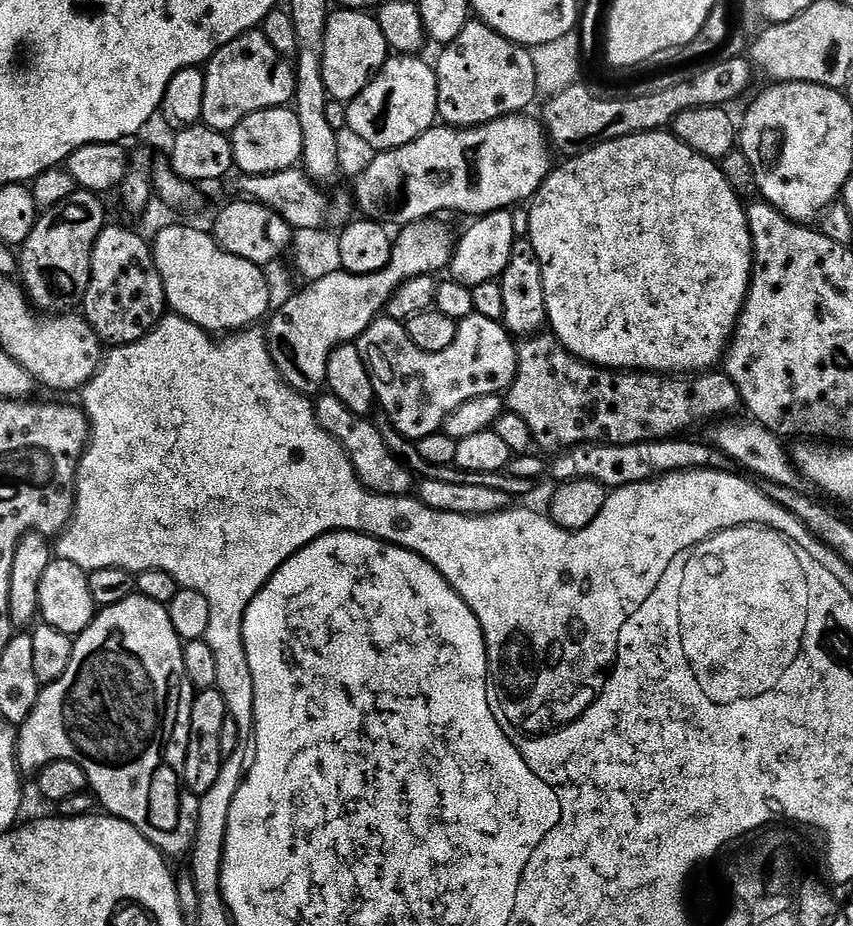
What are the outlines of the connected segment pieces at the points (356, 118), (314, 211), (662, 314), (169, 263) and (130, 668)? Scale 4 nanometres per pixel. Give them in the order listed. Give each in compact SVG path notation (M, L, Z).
M389 55L376 77L347 105L352 132L372 150L388 152L406 146L427 132L438 120L436 69L420 56Z
M299 167L287 168L274 174L241 175L239 179L239 195L241 197L255 200L257 204L274 210L294 230L298 228L305 228L306 230L323 229L328 216L334 223L341 223L340 225L353 219L354 200L349 193L348 196L344 192L338 193L333 198L332 205L328 208L327 198L320 193L323 191L308 177L308 173Z
M657 130L651 132L638 133L635 136L620 137L617 140L606 141L598 144L589 152L580 156L573 156L565 159L561 166L553 167L548 176L544 179L544 184L536 191L535 196L530 201L532 209L528 212L528 233L527 239L531 241L534 250L537 252L537 261L541 266L542 282L545 288L545 302L547 304L547 323L554 333L557 341L564 345L566 351L571 352L582 361L589 364L599 365L605 370L639 370L644 374L700 374L705 370L712 370L721 363L728 347L728 341L732 339L733 332L736 331L736 324L740 320L740 311L744 308L744 303L748 297L748 284L752 281L752 235L748 229L748 214L745 205L740 205L740 200L736 197L736 192L732 189L730 181L724 177L721 165L715 160L709 160L702 154L694 151L690 145L685 144L675 134L668 130Z
M172 224L151 241L167 307L209 334L235 334L256 326L270 312L265 269L216 245L215 235Z
M134 594L126 598L126 602L118 602L118 606L99 609L96 617L90 622L90 626L80 636L74 640L74 654L70 658L70 666L66 666L66 674L58 678L58 682L47 685L41 691L38 702L26 718L26 722L19 725L18 739L16 741L16 755L20 765L21 773L39 773L50 762L55 760L69 760L78 766L88 775L88 782L91 791L96 791L98 799L104 803L103 811L114 815L120 820L125 820L139 830L158 851L163 852L165 857L180 856L191 853L196 842L196 820L180 820L180 803L183 802L184 788L184 767L186 766L186 754L188 753L188 743L190 742L190 722L192 721L192 701L194 699L194 689L190 678L186 674L184 665L184 644L180 635L174 630L174 622L170 622L170 614L163 603L151 600L148 596Z

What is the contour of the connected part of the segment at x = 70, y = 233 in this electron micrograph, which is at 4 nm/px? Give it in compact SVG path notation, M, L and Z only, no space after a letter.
M78 190L70 194L66 202L47 209L37 219L30 238L26 238L18 256L18 276L36 312L64 314L83 301L90 280L94 242L106 226L100 200L94 192Z

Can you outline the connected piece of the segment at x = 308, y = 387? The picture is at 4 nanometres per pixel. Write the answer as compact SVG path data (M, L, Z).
M436 218L406 224L395 233L392 257L387 266L374 274L351 276L339 270L304 286L292 295L267 321L268 353L280 372L280 379L295 392L319 393L328 378L328 359L333 348L359 341L360 335L385 311L393 290L409 276L440 274L452 262L454 235Z

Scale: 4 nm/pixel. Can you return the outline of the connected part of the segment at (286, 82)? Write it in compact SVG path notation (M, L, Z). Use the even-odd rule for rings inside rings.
M260 30L250 31L219 48L207 61L204 81L206 98L202 102L203 123L225 134L231 133L250 114L291 105L296 94L293 65L280 56L274 46L270 46Z

